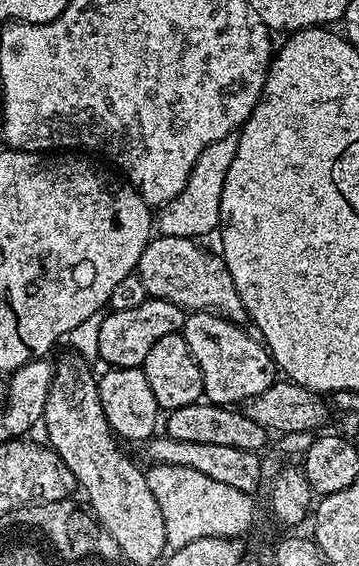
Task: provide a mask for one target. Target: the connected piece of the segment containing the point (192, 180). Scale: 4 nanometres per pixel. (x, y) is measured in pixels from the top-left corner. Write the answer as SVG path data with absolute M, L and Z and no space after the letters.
M237 133L224 136L224 140L216 140L212 144L208 144L208 148L204 148L204 152L200 154L196 160L196 164L192 168L192 172L186 181L186 187L161 211L162 214L157 215L156 230L159 235L167 234L168 236L180 236L181 238L201 239L201 234L210 234L219 229L220 226L220 192L224 192L224 176L228 172L228 168L232 164L232 160L236 156L236 148L238 147Z

